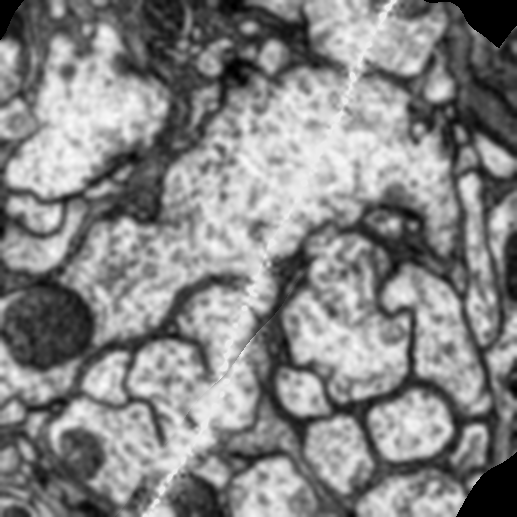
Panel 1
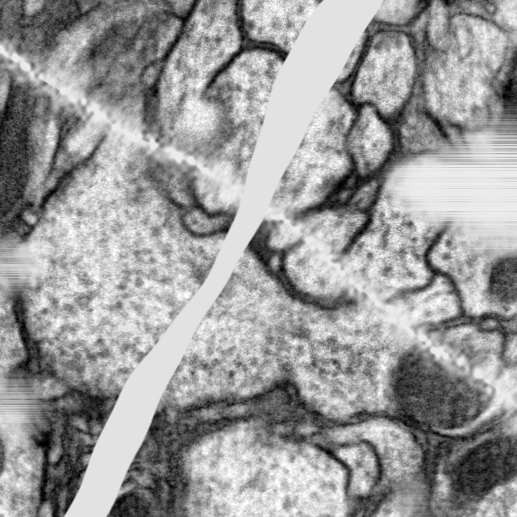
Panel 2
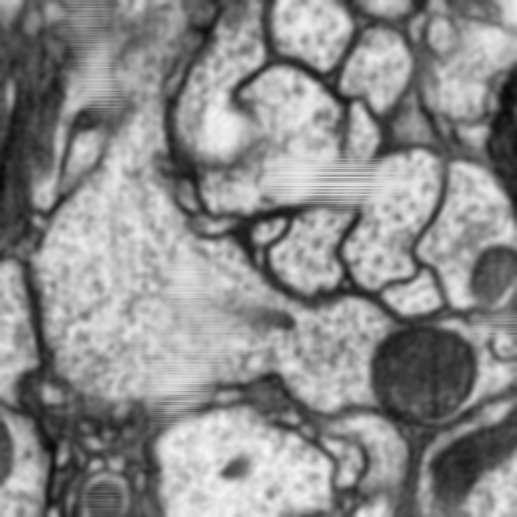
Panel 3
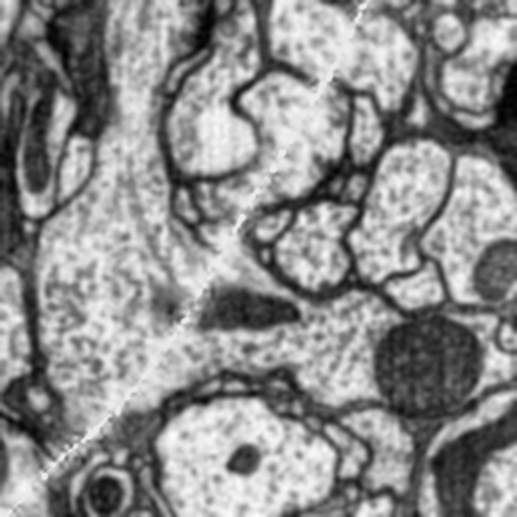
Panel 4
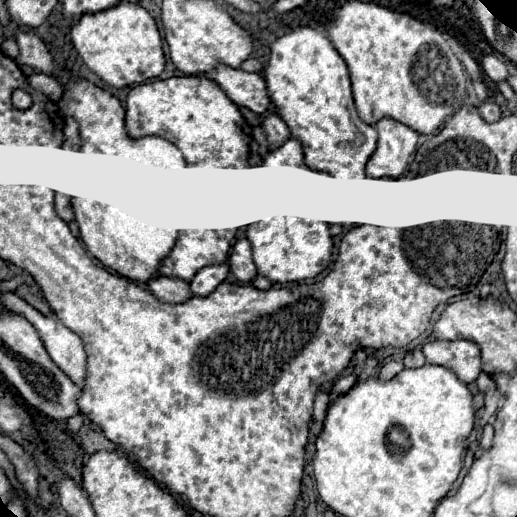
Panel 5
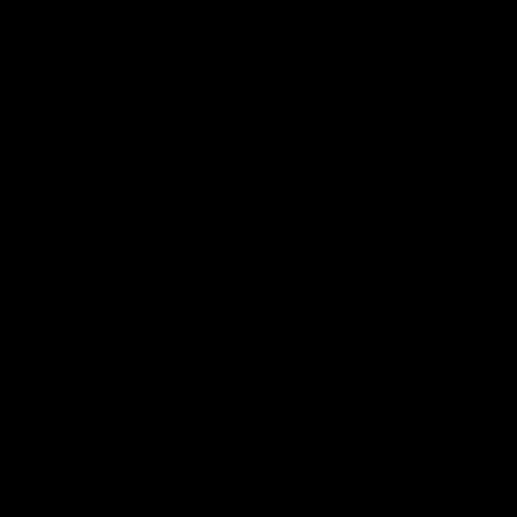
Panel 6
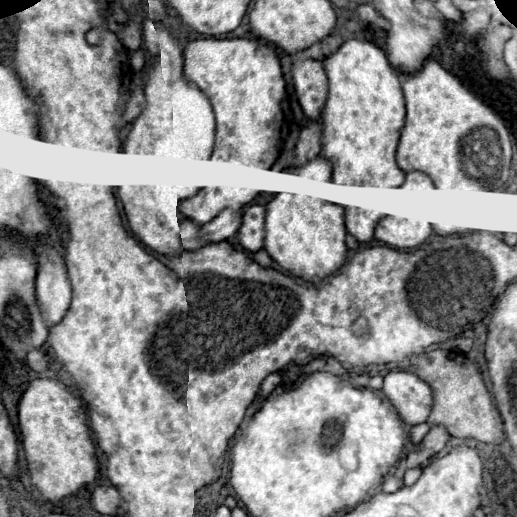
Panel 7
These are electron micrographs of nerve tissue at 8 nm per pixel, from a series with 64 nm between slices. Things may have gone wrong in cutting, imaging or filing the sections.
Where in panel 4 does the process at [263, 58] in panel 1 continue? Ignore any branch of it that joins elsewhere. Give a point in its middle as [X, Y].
[41, 401]

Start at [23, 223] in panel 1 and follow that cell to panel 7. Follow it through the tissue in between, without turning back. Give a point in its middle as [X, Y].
[412, 398]

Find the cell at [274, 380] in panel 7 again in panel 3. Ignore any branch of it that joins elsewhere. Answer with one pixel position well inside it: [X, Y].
[198, 399]

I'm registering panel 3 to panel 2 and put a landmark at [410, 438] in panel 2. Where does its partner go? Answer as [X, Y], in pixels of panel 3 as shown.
[395, 429]

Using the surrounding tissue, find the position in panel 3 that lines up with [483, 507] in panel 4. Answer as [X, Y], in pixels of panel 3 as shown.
[478, 514]

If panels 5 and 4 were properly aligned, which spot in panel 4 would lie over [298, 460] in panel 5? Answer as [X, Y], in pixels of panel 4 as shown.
[163, 400]

